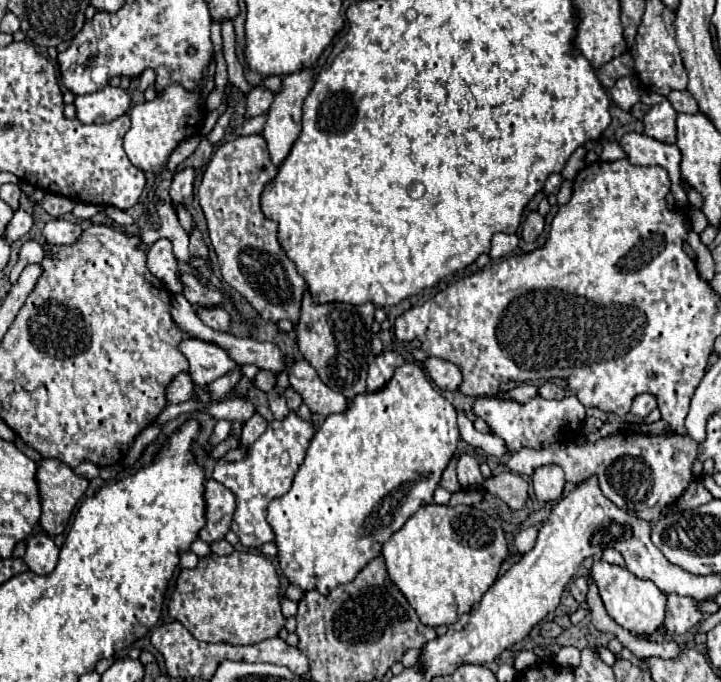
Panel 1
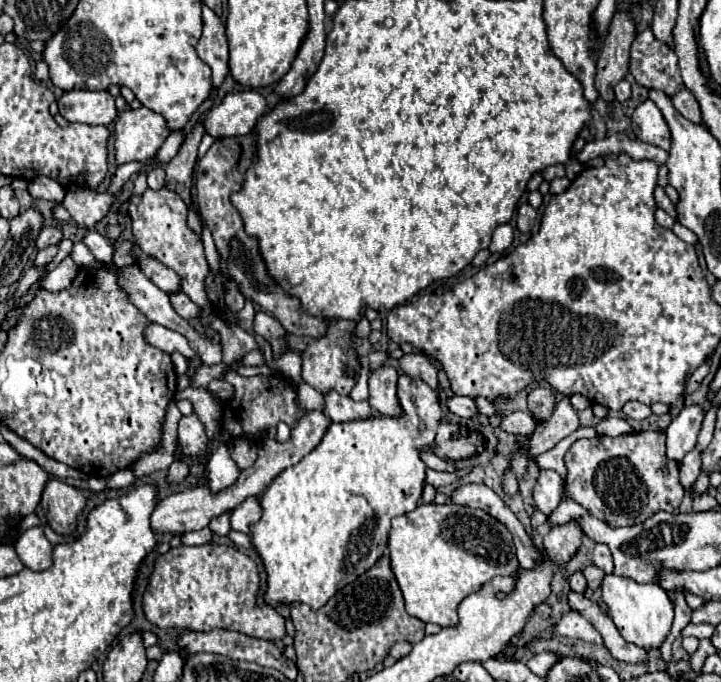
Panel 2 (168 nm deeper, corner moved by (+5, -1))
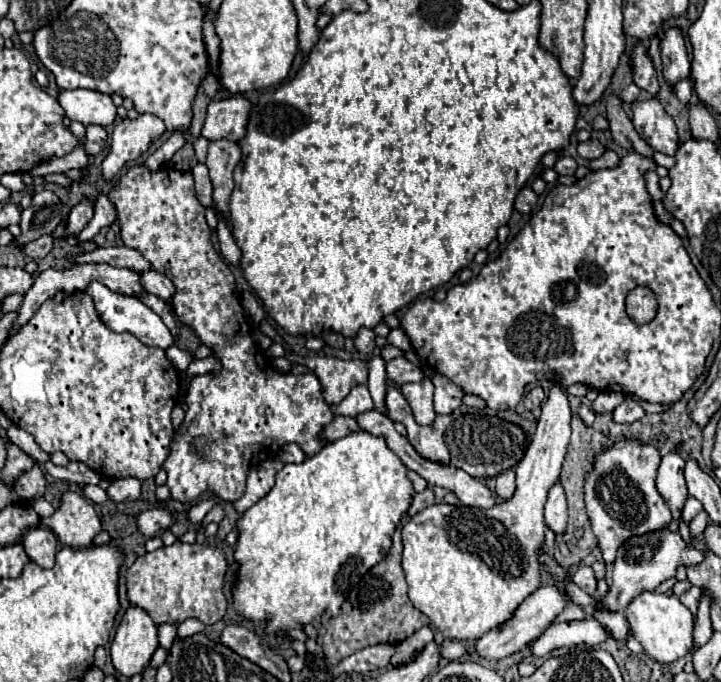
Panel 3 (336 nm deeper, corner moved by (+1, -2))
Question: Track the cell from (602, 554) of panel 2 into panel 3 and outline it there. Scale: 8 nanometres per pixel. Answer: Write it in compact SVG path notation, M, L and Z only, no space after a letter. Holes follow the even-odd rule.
M628 440L618 442L614 448L596 458L594 470L588 474L584 484L584 498L606 564L614 562L618 544L622 544L622 540L628 540L630 536L642 536L646 532L656 532L658 528L666 528L670 524L670 508L654 486L658 466L660 454L656 446L644 446Z

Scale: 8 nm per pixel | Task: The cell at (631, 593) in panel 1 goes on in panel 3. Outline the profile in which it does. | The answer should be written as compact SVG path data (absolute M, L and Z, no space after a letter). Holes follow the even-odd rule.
M642 592L628 604L626 618L636 640L642 644L644 654L660 664L672 664L694 650L694 618L692 612L678 600L678 596Z

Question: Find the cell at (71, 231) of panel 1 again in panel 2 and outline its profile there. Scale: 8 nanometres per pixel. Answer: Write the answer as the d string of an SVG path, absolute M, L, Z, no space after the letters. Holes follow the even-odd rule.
M44 227L36 239L36 245L38 245L38 249L46 249L50 245L60 245L62 239L64 239L64 235L62 235L60 227Z

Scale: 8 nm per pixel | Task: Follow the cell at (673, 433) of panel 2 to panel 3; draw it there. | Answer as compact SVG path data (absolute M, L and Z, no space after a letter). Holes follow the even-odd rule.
M670 452L662 458L658 474L656 474L656 488L664 496L664 500L670 504L672 510L672 526L676 528L676 520L680 518L680 510L684 502L688 500L688 488L684 480L684 458L678 452Z

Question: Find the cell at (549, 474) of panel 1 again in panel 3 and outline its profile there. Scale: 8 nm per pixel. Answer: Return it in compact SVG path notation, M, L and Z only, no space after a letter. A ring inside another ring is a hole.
M556 482L554 488L548 492L544 516L546 516L546 526L548 526L554 534L564 534L564 532L566 532L568 510L566 510L564 488L562 488L560 482Z

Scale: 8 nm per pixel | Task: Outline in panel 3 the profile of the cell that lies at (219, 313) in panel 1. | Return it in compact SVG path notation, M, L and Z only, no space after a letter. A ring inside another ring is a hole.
M154 270L142 272L142 274L140 274L140 284L142 284L148 292L156 294L156 296L162 298L162 300L170 300L172 294L174 294L174 286L172 286L172 282L170 282L164 274L154 272Z

